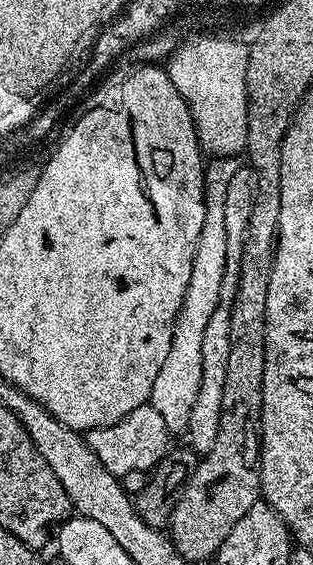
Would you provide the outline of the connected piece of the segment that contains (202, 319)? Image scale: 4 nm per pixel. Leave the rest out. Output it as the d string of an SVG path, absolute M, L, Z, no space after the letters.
M240 157L209 158L205 168L205 211L203 212L203 232L199 232L199 244L195 244L195 260L191 260L191 280L187 283L187 292L180 302L181 307L173 325L171 348L167 351L167 360L163 360L163 368L159 368L159 376L155 376L155 384L151 387L148 405L163 416L163 424L167 424L170 435L184 435L189 429L191 408L199 397L199 384L203 381L203 335L207 329L207 320L211 320L211 312L219 304L219 288L223 288L223 268L227 265L227 223L224 220L223 203L227 197L227 182L243 165Z

